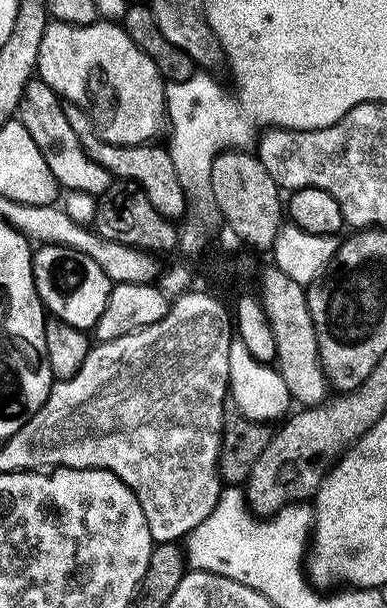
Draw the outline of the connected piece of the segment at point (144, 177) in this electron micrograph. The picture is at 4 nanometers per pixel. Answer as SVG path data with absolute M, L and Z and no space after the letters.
M66 104L65 110L67 123L71 123L75 135L79 135L79 143L83 143L83 151L87 151L91 160L99 163L99 167L106 169L118 182L134 181L145 192L147 199L155 203L155 211L159 211L159 215L163 215L168 221L180 222L180 217L189 209L191 197L184 191L179 174L175 171L175 156L168 148L165 150L161 143L143 145L107 143L107 139L99 135L93 120L79 106Z

